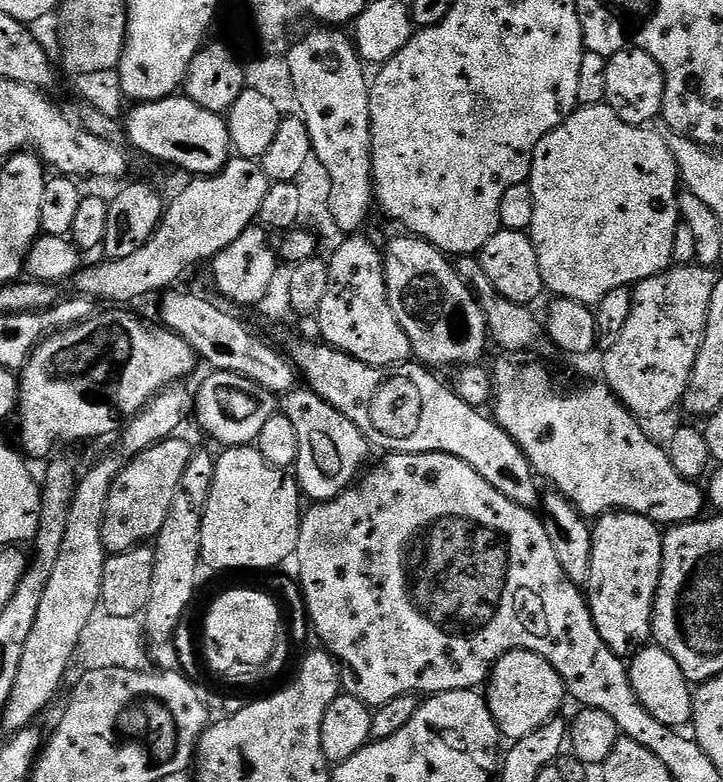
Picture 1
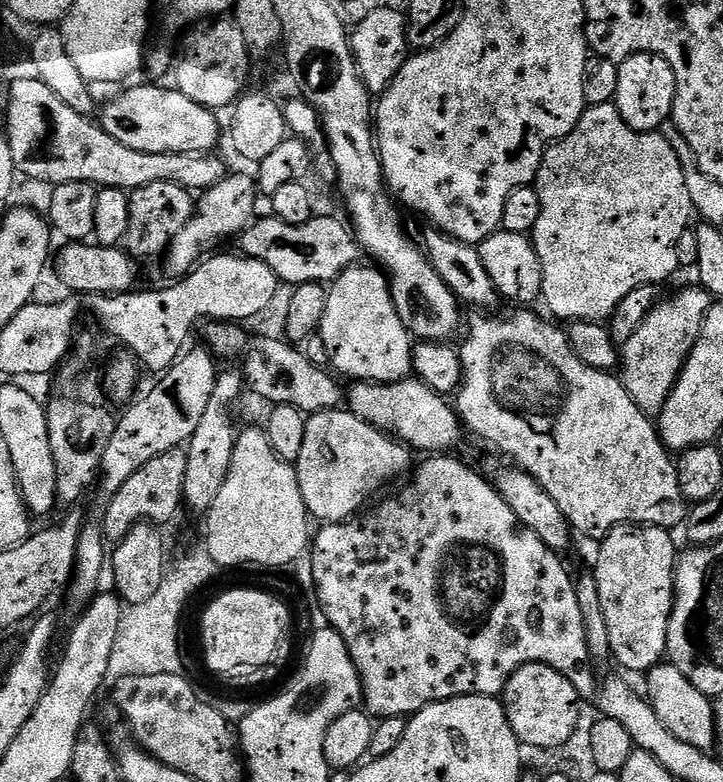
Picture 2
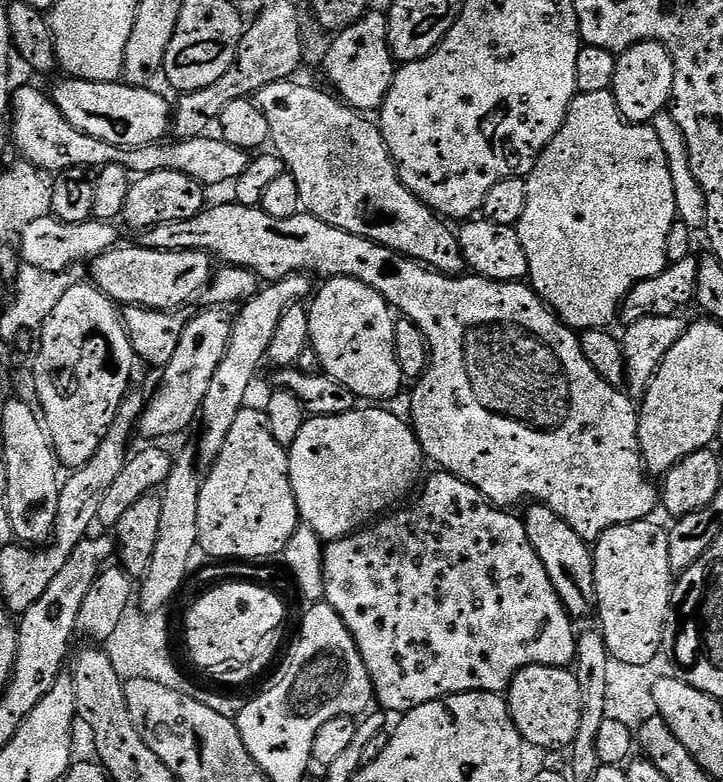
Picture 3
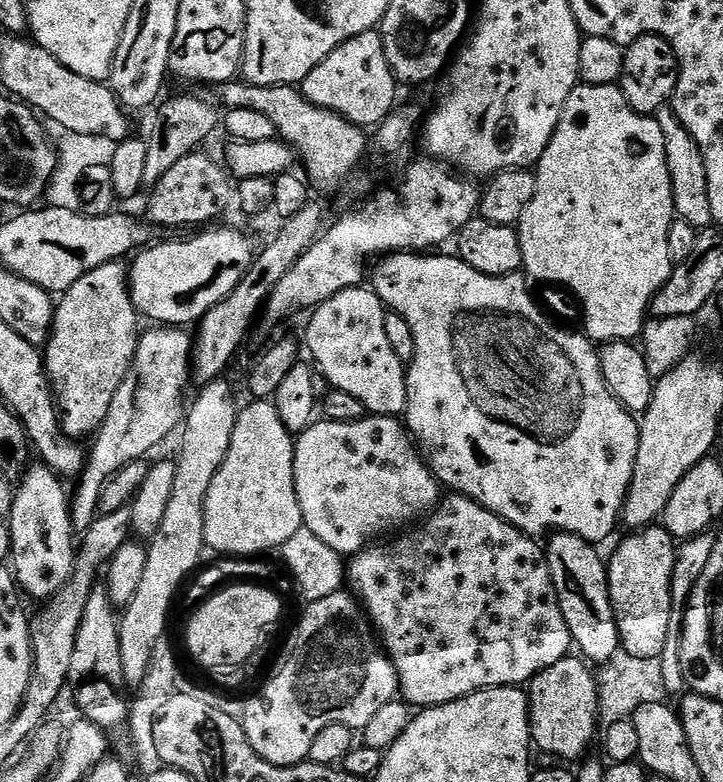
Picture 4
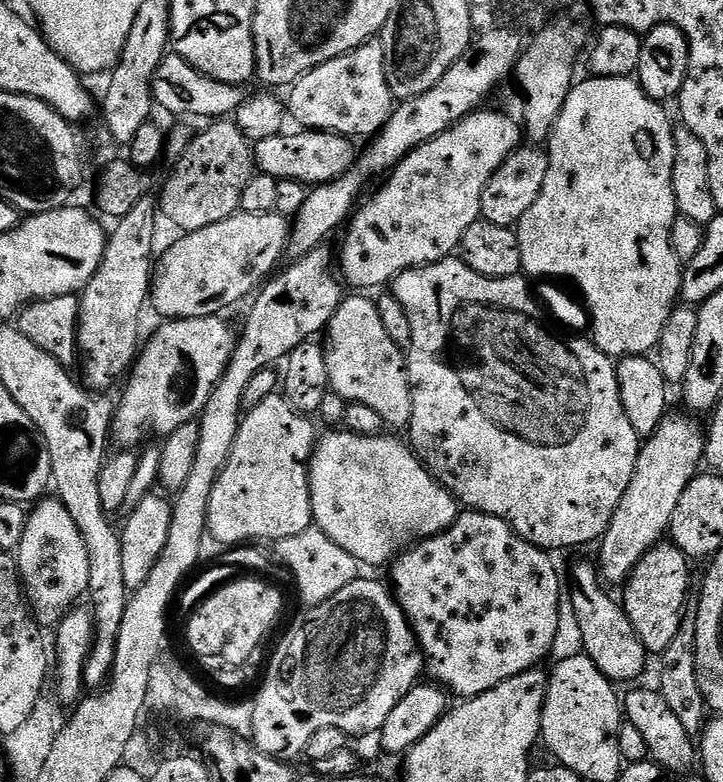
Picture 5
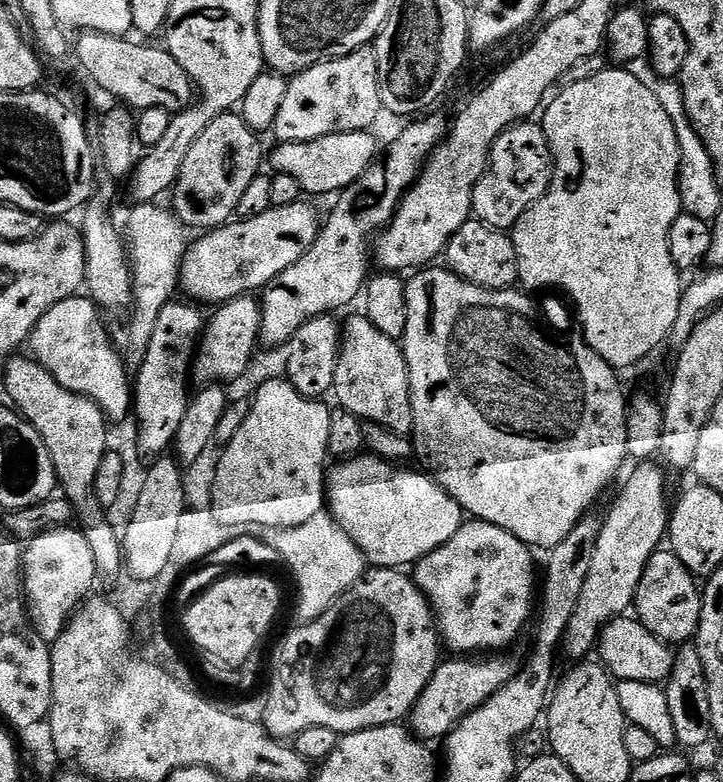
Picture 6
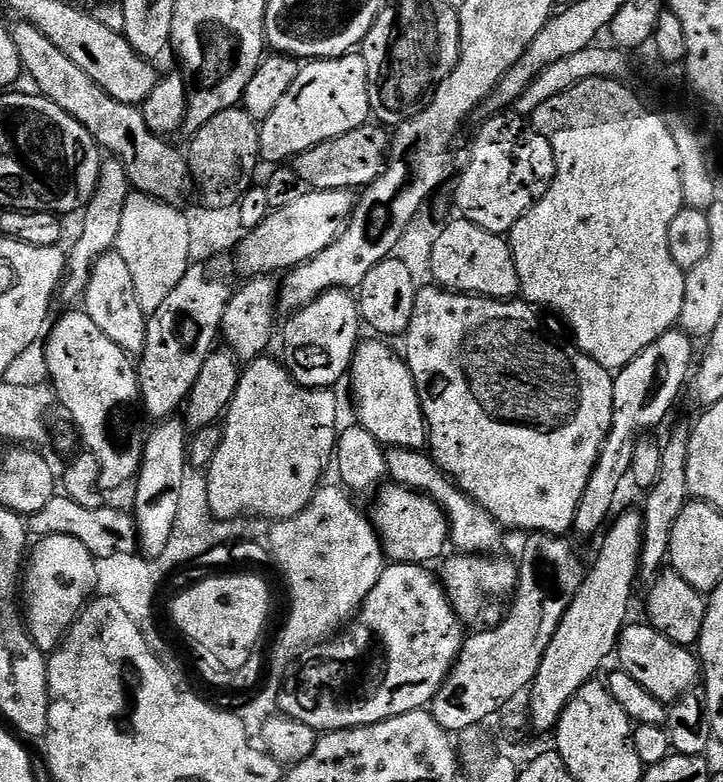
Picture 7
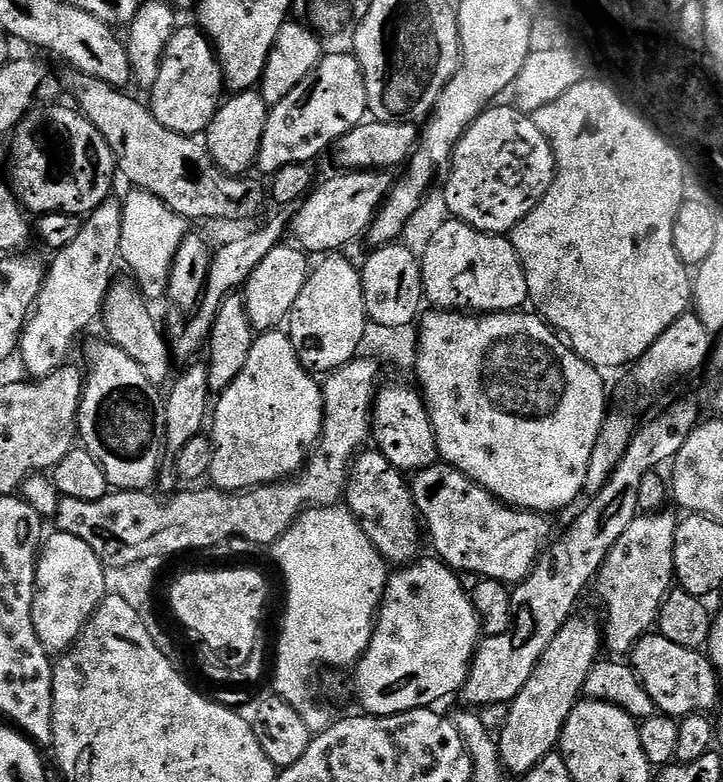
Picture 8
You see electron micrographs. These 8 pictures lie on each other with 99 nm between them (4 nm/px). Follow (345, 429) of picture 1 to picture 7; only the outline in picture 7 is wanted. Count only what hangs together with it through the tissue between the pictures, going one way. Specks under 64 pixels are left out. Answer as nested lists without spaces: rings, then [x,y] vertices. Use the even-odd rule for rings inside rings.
[[[385,483],[379,492],[380,497],[370,511],[370,519],[378,533],[385,557],[397,564],[421,566],[427,565],[427,560],[439,561],[445,555],[444,547],[447,549],[450,544],[443,512],[428,497],[398,484]]]

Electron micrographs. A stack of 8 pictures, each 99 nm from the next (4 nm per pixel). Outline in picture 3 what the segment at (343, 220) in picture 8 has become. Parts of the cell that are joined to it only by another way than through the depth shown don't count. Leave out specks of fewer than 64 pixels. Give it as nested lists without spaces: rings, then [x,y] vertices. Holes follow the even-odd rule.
[[[117,246],[91,261],[91,283],[120,306],[183,309],[187,300],[203,293],[214,276],[213,257],[207,252],[160,252],[157,248]]]

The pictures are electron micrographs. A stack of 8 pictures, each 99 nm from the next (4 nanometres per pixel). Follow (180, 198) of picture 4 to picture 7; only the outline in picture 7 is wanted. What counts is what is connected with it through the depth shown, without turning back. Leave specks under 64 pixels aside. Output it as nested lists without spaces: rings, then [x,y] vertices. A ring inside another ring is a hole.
[[[243,107],[228,108],[222,114],[210,118],[191,137],[192,149],[187,149],[188,165],[192,167],[195,191],[202,204],[210,207],[226,207],[239,204],[241,196],[257,179],[256,164],[260,158],[260,129],[257,121]]]

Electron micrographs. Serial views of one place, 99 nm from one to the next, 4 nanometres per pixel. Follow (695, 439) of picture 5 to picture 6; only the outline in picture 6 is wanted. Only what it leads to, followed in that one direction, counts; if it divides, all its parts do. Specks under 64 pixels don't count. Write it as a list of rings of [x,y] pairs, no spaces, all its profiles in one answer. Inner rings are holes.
[[[652,462],[635,465],[636,469],[621,486],[616,501],[609,506],[608,516],[603,517],[598,546],[594,546],[594,558],[590,558],[590,574],[586,574],[576,609],[562,637],[563,651],[580,656],[576,658],[587,657],[584,655],[597,647],[604,626],[633,607],[638,582],[642,582],[642,570],[646,570],[646,562],[665,539],[670,515],[670,499],[664,493],[666,472],[663,467],[654,465]]]

